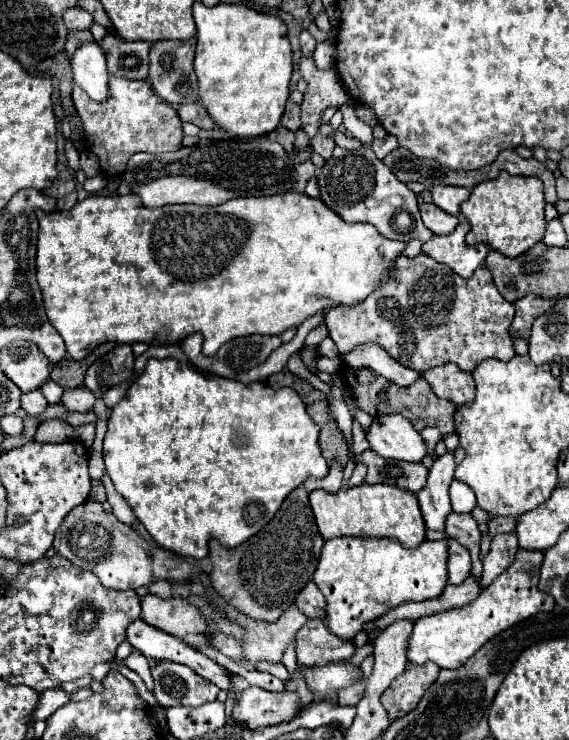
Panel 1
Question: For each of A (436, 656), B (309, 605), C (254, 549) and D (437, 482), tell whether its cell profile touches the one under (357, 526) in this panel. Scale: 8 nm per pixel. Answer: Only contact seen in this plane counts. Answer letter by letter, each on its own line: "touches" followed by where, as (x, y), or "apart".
A: apart
B: apart
C: touches (312, 511)
D: touches (421, 511)

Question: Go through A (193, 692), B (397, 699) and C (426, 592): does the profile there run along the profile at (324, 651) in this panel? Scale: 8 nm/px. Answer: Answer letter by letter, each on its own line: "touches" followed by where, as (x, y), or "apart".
A: apart
B: apart
C: touches (335, 634)

